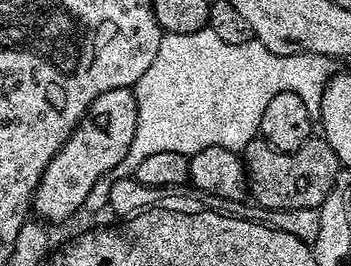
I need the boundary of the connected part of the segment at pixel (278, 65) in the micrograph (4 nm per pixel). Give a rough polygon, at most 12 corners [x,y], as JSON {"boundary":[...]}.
{"boundary":[[164,33],[134,86],[130,151],[84,209],[158,152],[242,151],[293,93],[320,116],[333,58]]}

